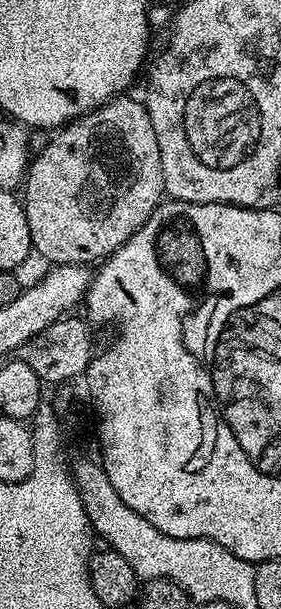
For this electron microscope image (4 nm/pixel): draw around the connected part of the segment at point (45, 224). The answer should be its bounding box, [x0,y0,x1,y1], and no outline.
[23,97,165,265]

